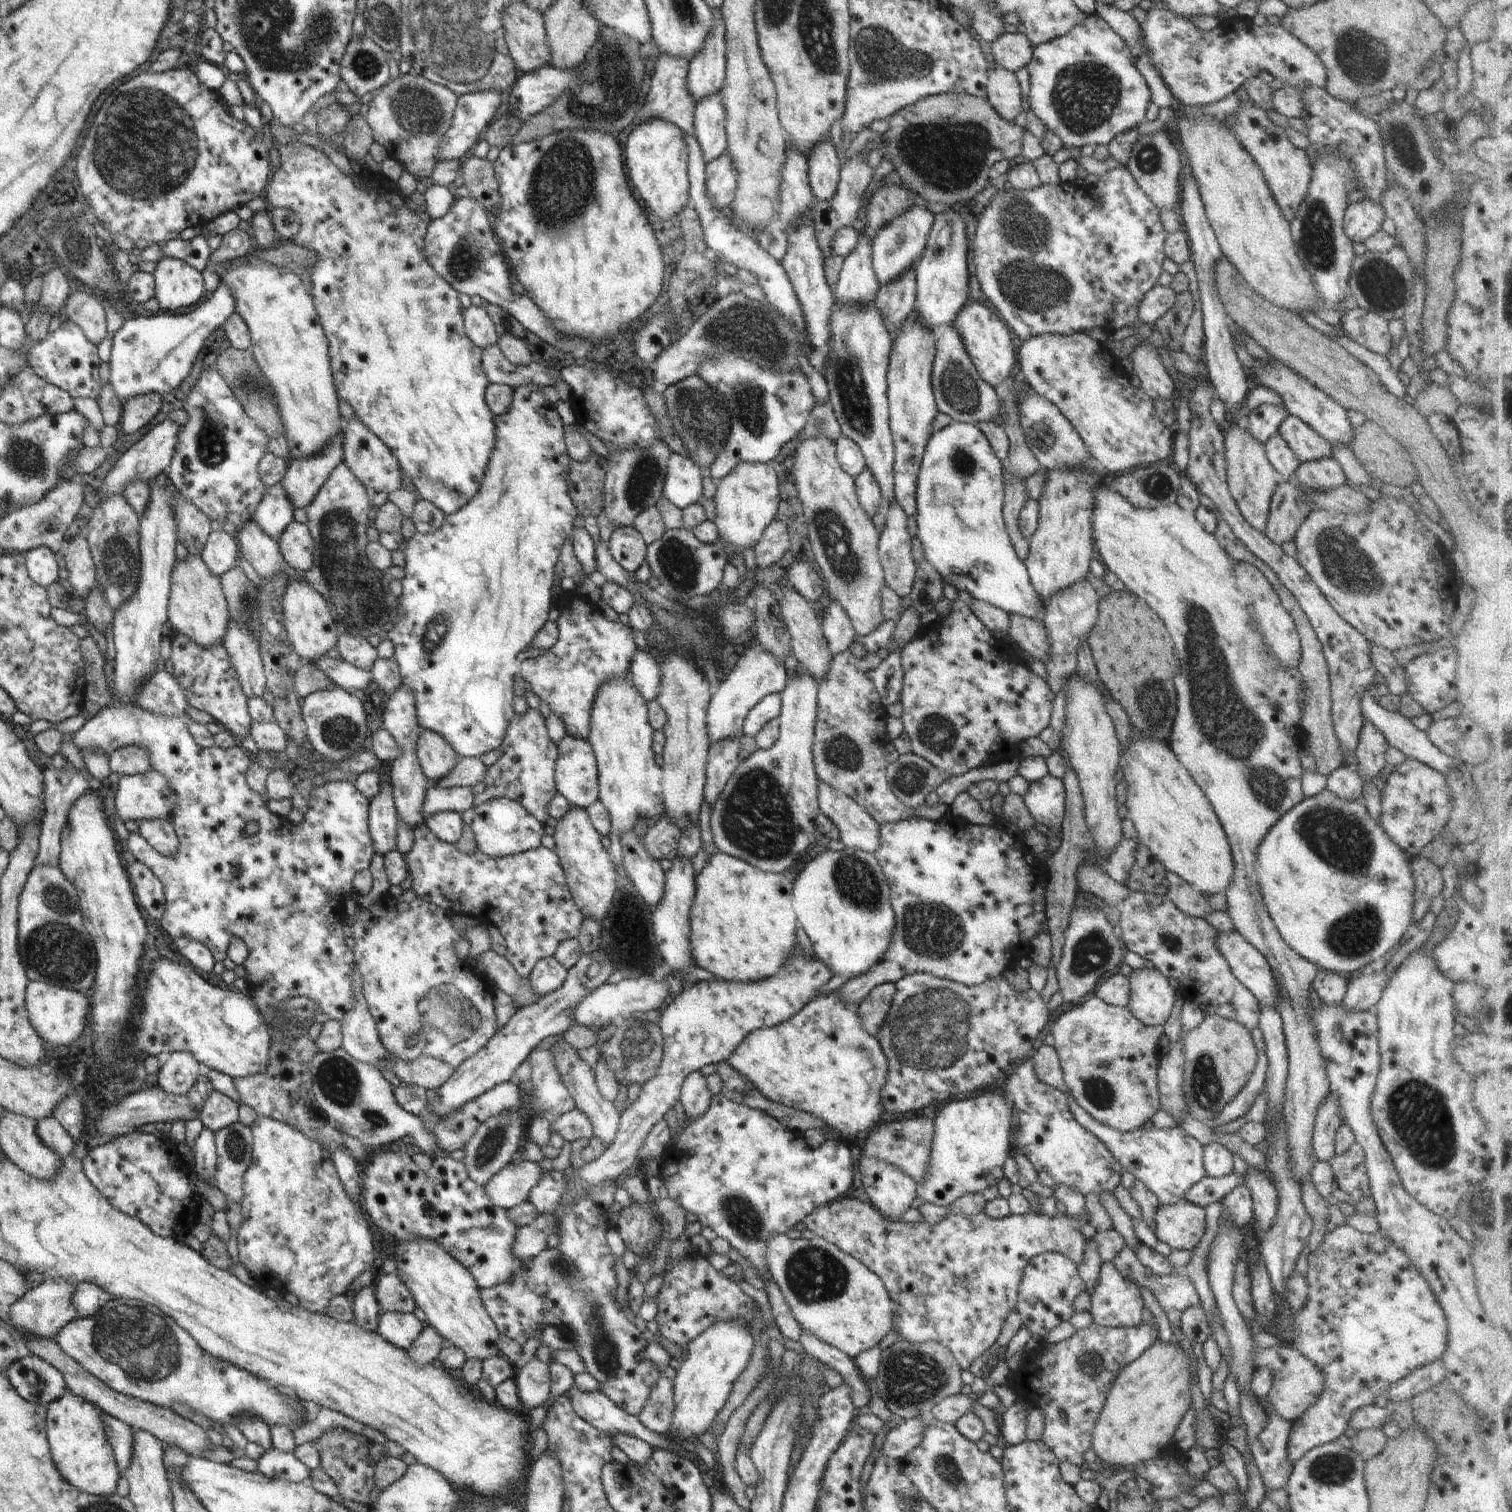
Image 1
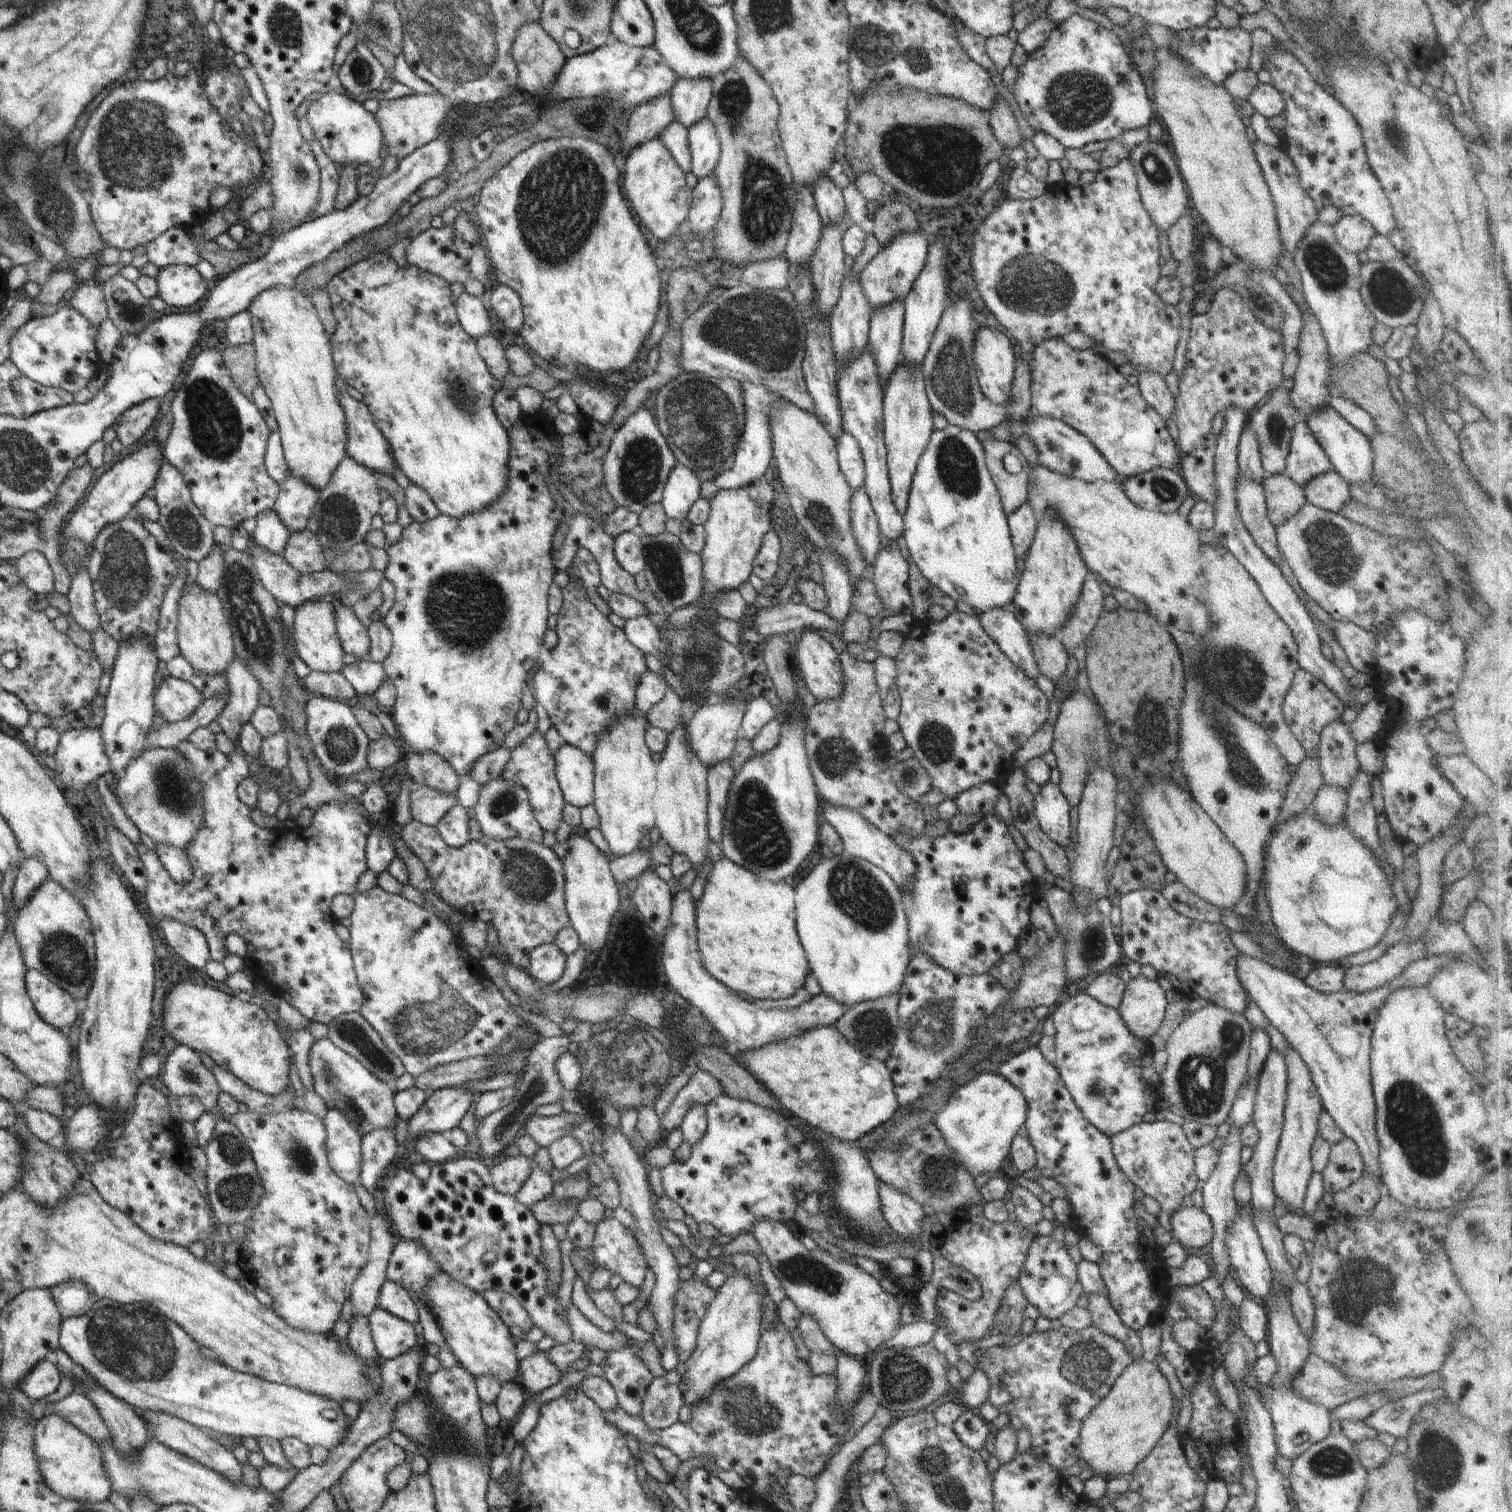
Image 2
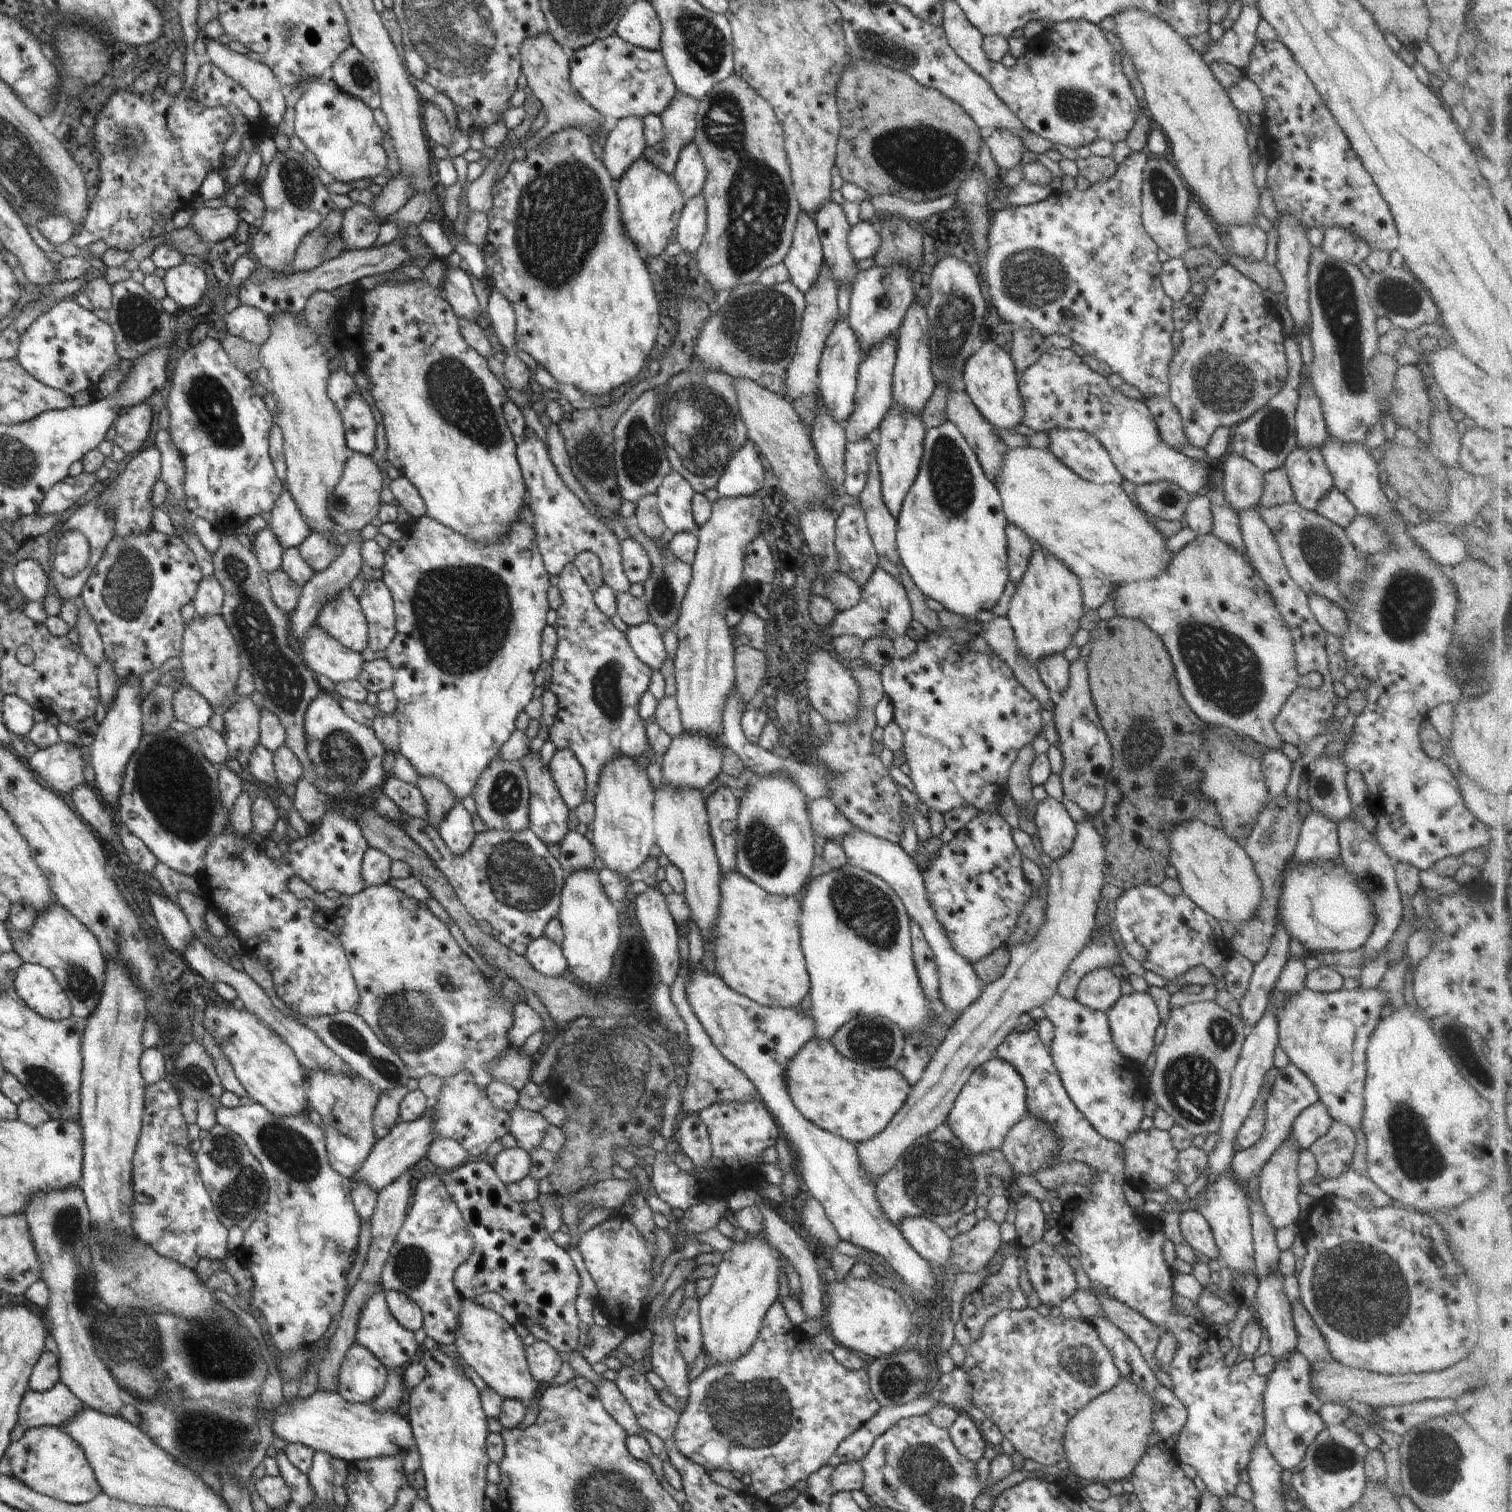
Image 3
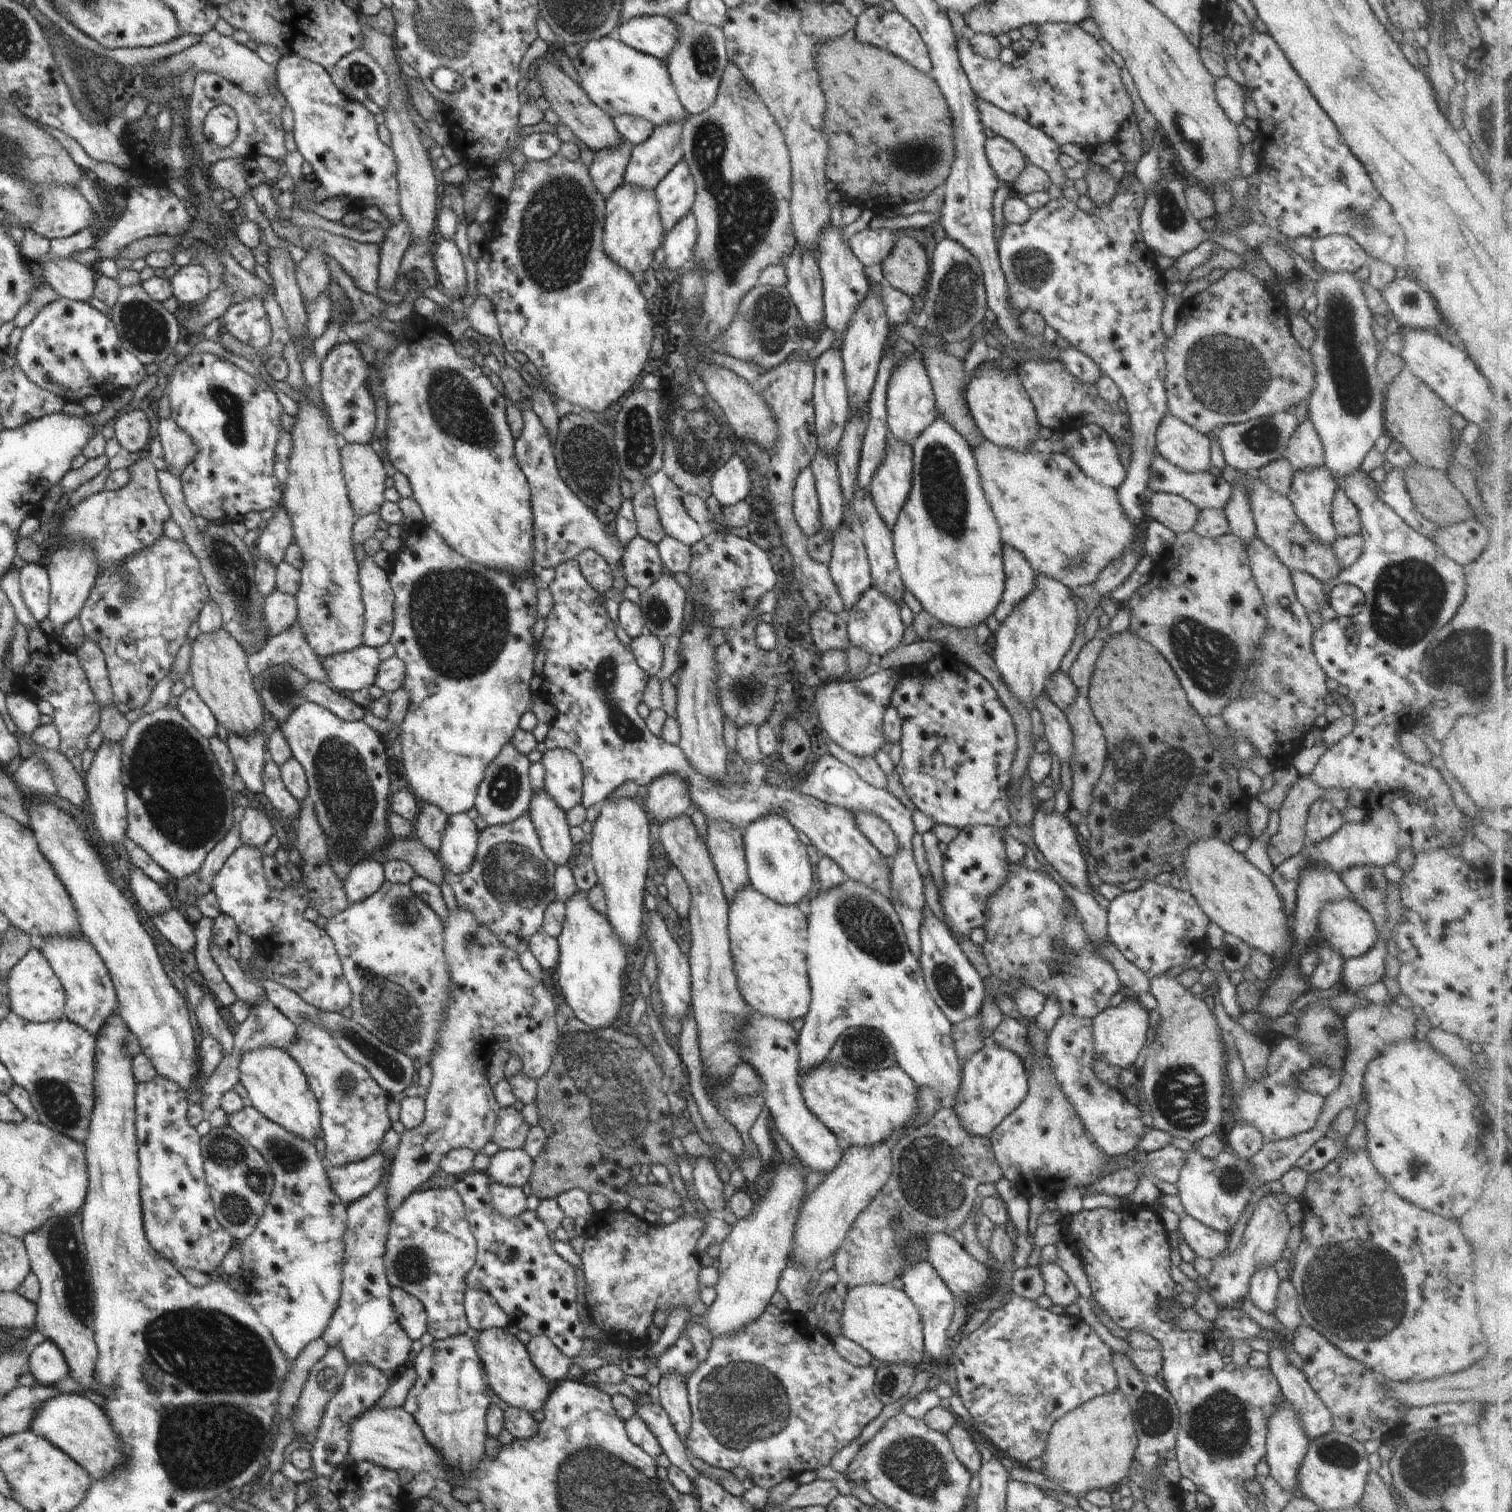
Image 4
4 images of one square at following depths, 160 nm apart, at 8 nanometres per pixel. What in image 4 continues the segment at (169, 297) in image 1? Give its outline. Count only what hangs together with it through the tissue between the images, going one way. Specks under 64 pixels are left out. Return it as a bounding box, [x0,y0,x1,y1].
[170,262,212,305]

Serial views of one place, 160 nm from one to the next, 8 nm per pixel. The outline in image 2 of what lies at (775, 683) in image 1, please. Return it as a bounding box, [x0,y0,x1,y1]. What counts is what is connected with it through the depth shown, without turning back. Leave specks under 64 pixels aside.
[687,698,745,768]

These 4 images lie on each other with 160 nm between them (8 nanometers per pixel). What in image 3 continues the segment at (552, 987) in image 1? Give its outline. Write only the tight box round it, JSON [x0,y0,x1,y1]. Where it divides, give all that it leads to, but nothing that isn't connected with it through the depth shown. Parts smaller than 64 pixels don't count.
[525,936,568,977]

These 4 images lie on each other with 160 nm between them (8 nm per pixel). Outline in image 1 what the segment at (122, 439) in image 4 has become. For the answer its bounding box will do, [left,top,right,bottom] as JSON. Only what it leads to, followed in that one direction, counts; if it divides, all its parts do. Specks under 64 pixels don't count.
[121,392,162,434]

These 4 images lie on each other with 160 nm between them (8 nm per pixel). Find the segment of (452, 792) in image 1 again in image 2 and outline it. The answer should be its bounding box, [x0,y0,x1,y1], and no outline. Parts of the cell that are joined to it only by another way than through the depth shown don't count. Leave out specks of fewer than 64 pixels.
[409,787,459,827]

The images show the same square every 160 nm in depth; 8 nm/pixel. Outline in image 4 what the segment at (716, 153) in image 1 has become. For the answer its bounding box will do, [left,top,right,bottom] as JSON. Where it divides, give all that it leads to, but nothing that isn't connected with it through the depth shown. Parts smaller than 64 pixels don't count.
[654,159,695,234]

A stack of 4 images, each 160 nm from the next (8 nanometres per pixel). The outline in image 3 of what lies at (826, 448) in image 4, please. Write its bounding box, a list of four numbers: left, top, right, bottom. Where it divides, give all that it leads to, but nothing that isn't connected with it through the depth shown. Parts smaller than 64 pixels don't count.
[818,318,863,423]

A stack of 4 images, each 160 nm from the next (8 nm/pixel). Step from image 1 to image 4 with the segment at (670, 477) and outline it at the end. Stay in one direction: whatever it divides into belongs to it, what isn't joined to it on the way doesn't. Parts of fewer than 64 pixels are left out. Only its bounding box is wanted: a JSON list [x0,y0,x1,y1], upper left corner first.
[644,470,703,547]

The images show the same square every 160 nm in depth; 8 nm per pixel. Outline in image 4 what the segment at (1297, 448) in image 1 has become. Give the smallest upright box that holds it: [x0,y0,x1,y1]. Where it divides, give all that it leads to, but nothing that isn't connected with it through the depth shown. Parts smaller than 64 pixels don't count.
[1287,465,1338,544]

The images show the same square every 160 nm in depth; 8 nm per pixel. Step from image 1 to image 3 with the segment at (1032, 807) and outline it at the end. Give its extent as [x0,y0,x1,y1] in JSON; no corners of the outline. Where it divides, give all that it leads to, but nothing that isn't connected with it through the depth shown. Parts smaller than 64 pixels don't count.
[1033,797,1075,860]

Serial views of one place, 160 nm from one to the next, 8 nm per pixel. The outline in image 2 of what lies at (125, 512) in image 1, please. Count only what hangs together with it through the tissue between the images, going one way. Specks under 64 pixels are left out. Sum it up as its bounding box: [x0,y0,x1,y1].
[84,514,178,645]

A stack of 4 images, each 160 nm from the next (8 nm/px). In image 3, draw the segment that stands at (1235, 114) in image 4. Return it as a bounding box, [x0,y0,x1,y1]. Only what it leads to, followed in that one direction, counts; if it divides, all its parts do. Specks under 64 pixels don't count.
[1225,76,1267,115]

